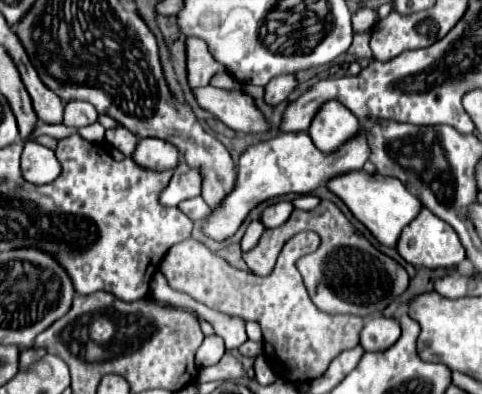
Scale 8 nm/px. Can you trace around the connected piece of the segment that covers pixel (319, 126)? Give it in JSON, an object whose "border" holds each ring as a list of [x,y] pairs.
{"border":[[[325,102],[309,126],[309,136],[323,152],[335,152],[345,140],[359,132],[359,120],[341,102]]]}

